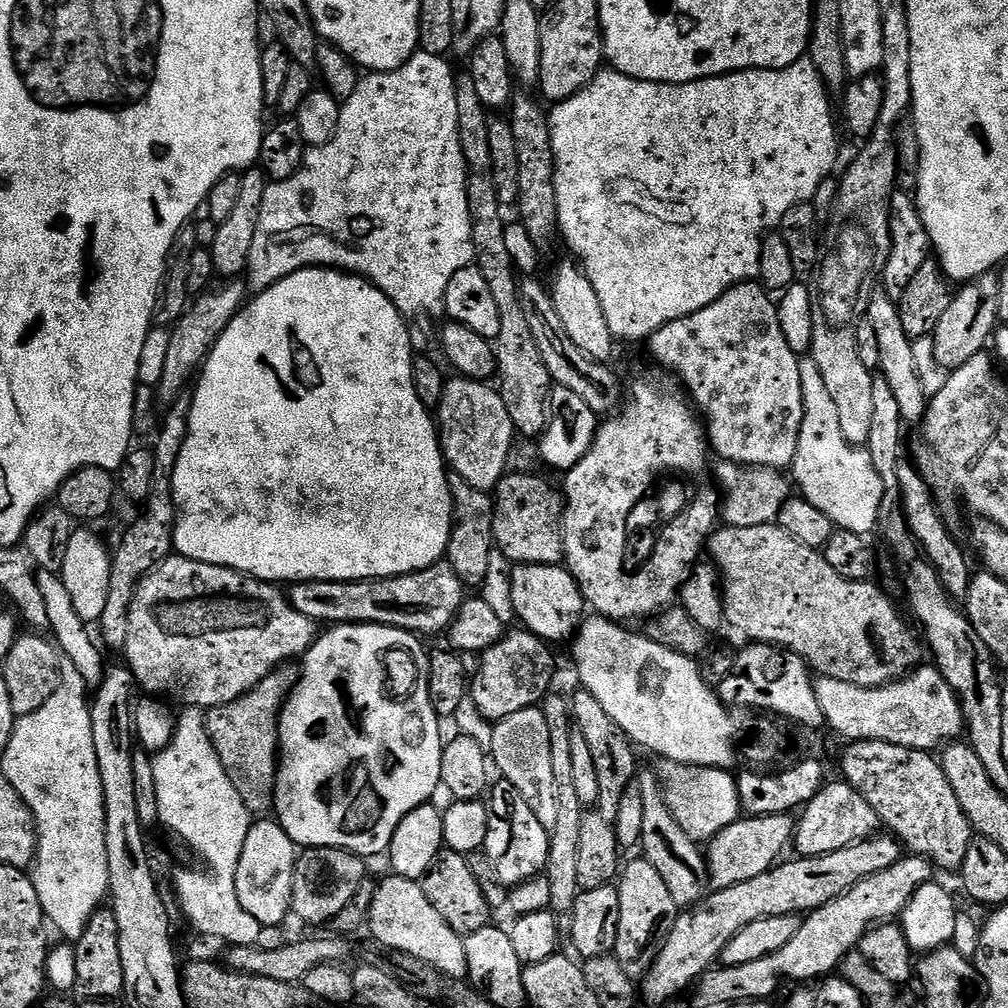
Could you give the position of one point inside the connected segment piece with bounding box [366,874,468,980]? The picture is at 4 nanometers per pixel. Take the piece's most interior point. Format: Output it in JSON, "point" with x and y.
{"point":[401,918]}

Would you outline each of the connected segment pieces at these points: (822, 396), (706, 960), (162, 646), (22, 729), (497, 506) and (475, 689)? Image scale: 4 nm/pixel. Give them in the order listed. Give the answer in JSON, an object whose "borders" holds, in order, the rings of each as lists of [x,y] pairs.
{"borders":[[[[810,358],[801,359],[800,374],[804,413],[798,448],[790,469],[791,479],[795,487],[796,484],[800,487],[797,488],[799,495],[810,502],[810,506],[822,510],[839,531],[871,537],[877,531],[878,510],[884,493],[880,475],[874,470],[868,451],[842,438],[838,409],[830,398],[830,390],[826,390],[826,382],[822,382],[822,374],[818,374],[815,362]]],[[[877,834],[842,850],[834,850],[834,854],[791,859],[777,863],[766,870],[766,874],[758,874],[758,878],[750,878],[750,882],[709,891],[699,904],[681,911],[660,947],[658,958],[644,976],[643,1003],[645,1000],[648,1004],[668,1004],[679,992],[691,989],[719,961],[726,942],[730,942],[742,926],[750,926],[750,922],[762,918],[810,913],[846,894],[858,882],[882,874],[882,870],[890,870],[902,859],[902,845],[891,834]]],[[[179,554],[169,556],[168,559],[156,565],[151,572],[146,573],[136,583],[132,608],[128,611],[130,630],[128,631],[128,640],[124,643],[123,650],[123,655],[125,657],[128,656],[126,664],[127,667],[132,669],[133,681],[139,687],[141,684],[146,690],[144,691],[145,693],[151,694],[156,698],[167,698],[166,696],[169,696],[170,699],[177,700],[180,706],[184,708],[207,710],[234,702],[234,698],[246,694],[254,686],[258,686],[258,682],[262,682],[262,678],[266,678],[266,674],[270,674],[275,668],[280,667],[281,664],[303,657],[304,653],[312,647],[318,635],[317,621],[306,618],[306,614],[298,614],[298,610],[294,610],[294,606],[288,604],[287,595],[281,589],[279,592],[276,588],[279,587],[275,583],[259,580],[253,576],[246,576],[244,573],[236,572],[232,568],[223,568],[222,566],[214,566],[206,562],[198,562]]],[[[61,659],[60,681],[54,694],[46,698],[46,706],[34,710],[34,714],[26,714],[17,719],[2,760],[2,774],[8,779],[10,786],[18,790],[36,824],[36,859],[30,875],[34,890],[38,890],[38,902],[42,902],[44,919],[58,926],[65,941],[75,942],[82,938],[86,922],[90,922],[93,914],[109,899],[110,870],[106,866],[104,799],[102,778],[98,774],[98,754],[94,754],[90,690],[82,674],[74,670],[74,662]]],[[[524,472],[505,474],[494,489],[495,551],[517,564],[560,564],[564,558],[564,497],[548,480]]],[[[527,630],[505,631],[504,637],[490,646],[479,657],[480,669],[474,672],[470,695],[478,710],[491,722],[510,718],[518,710],[535,708],[549,695],[552,675],[556,672],[556,660],[545,641]]]]}

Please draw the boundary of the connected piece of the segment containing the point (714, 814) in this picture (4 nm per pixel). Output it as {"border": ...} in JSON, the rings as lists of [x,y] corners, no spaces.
{"border":[[[659,759],[656,764],[654,771],[667,808],[692,841],[709,843],[726,826],[732,825],[741,817],[739,783],[731,771],[717,767],[684,765],[670,759]]]}

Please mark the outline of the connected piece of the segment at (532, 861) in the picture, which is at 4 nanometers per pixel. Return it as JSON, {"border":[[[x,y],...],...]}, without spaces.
{"border":[[[500,778],[491,785],[488,833],[482,851],[494,866],[496,879],[504,886],[515,886],[541,875],[548,867],[548,838],[550,833],[534,818],[534,810],[526,806],[522,794],[508,780]]]}

